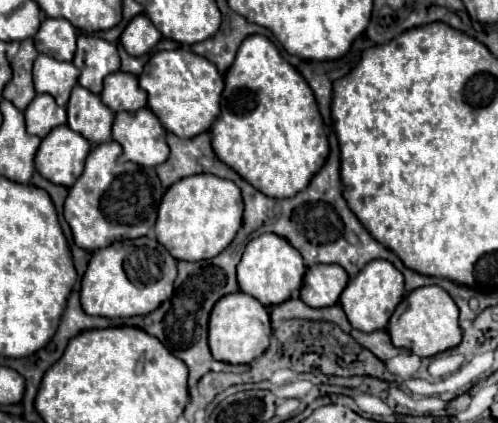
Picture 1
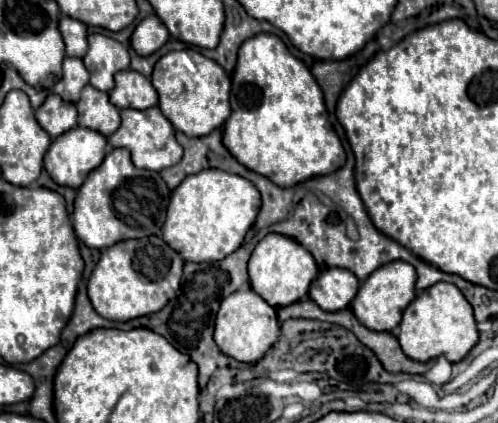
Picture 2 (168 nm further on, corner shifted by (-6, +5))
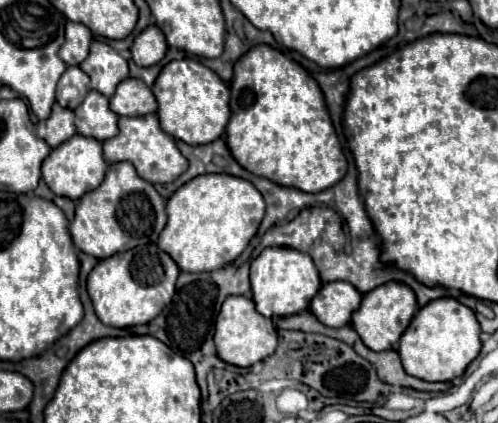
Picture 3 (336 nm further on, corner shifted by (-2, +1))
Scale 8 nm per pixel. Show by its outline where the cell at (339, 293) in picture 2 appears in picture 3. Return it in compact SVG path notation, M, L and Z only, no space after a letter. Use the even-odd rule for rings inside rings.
M330 281L320 287L310 303L310 311L328 327L348 325L352 313L360 307L362 295L346 281Z

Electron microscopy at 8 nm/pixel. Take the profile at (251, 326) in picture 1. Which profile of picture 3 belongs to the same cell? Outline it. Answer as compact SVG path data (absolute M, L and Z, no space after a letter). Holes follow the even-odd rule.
M230 295L222 311L218 313L216 319L216 333L214 333L214 343L218 349L218 357L230 365L236 367L250 367L256 361L262 361L264 357L272 355L276 349L276 329L272 325L270 317L264 317L256 311L254 301L246 295Z

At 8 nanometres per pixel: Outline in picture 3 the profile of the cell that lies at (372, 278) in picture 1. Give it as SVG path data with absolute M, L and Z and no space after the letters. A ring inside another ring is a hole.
M388 281L362 295L362 303L352 315L352 327L360 333L360 339L370 349L376 349L376 351L390 349L396 345L400 335L408 327L416 309L418 309L418 303L416 303L416 295L414 295L412 287L408 287L400 281Z

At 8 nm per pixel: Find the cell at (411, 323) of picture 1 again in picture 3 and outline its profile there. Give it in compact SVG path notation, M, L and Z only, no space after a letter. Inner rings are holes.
M440 297L416 311L410 325L398 341L398 353L404 369L424 381L458 379L468 363L480 353L480 325L472 309L452 297Z

